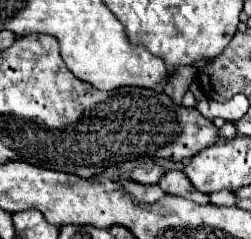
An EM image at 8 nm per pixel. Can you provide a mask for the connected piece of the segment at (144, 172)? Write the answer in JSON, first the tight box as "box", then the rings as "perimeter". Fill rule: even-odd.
{"box":[129,162,165,184],"perimeter":[[[147,162],[147,164],[137,166],[137,168],[131,172],[129,178],[135,180],[135,182],[139,182],[139,184],[157,184],[163,174],[165,174],[165,170],[163,170],[159,164]]]}

